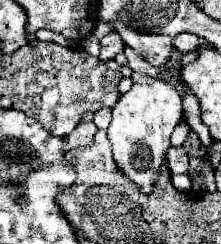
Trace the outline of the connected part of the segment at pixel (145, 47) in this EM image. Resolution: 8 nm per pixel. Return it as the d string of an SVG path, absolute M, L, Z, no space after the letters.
M119 20L111 22L117 34L123 38L127 46L131 46L141 58L145 58L153 66L163 66L173 56L173 38L171 36L155 36L155 34L141 34L131 28L125 28Z

